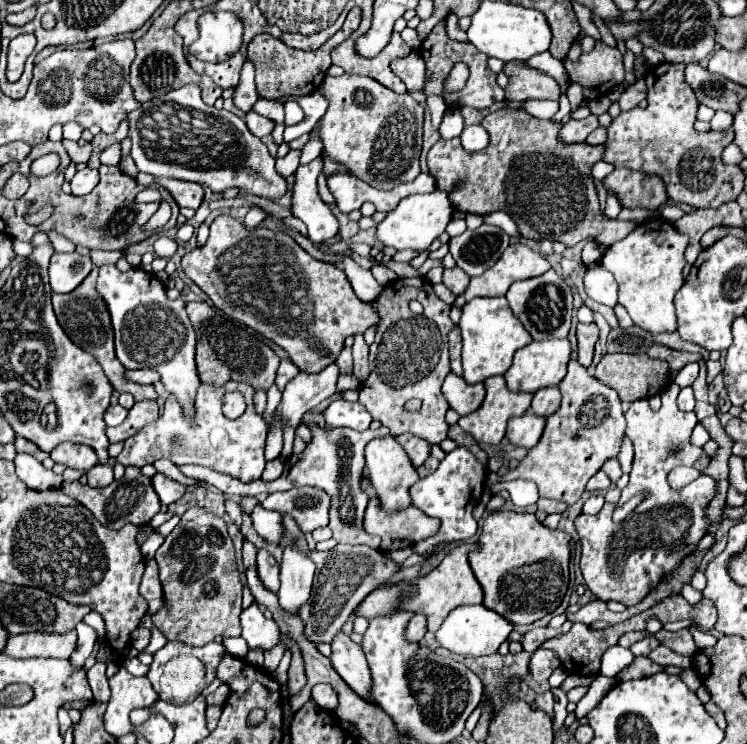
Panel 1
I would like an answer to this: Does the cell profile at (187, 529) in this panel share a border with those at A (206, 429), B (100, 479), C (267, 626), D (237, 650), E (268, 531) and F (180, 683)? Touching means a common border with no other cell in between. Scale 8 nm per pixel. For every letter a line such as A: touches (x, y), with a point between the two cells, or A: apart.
A: apart
B: apart
C: touches (240, 622)
D: touches (232, 636)
E: apart
F: touches (190, 644)

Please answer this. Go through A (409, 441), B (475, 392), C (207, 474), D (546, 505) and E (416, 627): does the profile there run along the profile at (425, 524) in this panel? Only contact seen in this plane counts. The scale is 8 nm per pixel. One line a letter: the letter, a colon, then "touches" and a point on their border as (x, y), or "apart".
A: apart
B: apart
C: touches (366, 530)
D: apart
E: apart

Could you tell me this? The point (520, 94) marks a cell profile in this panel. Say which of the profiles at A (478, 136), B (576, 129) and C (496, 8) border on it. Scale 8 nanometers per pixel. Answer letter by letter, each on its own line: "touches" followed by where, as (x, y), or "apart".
A: apart
B: apart
C: touches (514, 60)

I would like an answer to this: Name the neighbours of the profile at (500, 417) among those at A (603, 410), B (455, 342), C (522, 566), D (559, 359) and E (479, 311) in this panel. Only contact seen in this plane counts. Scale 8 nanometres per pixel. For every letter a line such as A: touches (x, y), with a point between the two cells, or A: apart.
A: apart
B: apart
C: apart
D: touches (515, 391)
E: touches (493, 375)

